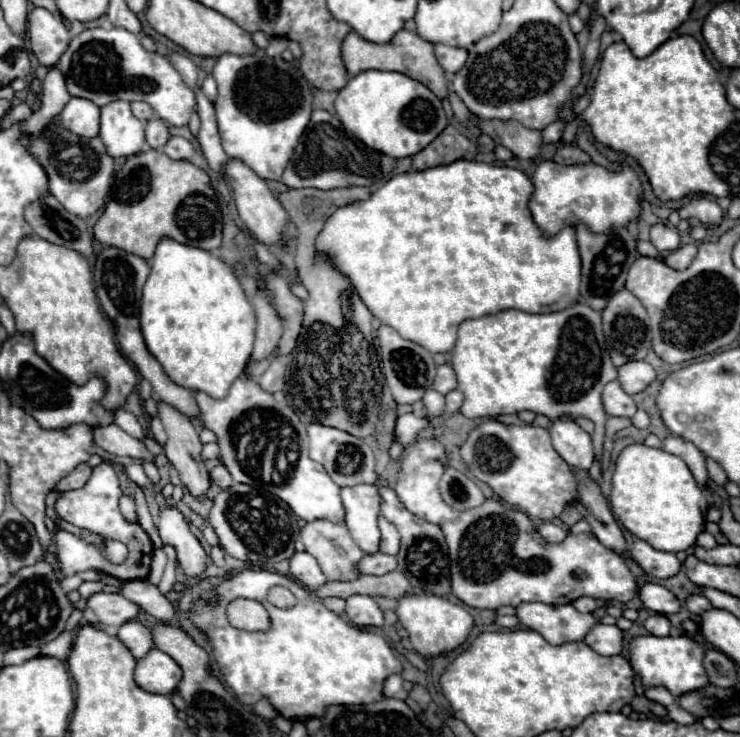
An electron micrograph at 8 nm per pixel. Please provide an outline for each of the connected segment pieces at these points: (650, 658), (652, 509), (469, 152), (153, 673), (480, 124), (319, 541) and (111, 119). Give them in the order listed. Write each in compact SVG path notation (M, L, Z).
M638 635L630 641L630 665L644 687L666 687L674 697L684 695L686 691L698 691L698 687L706 687L708 675L702 665L706 649L690 639L688 635L668 635L668 637L654 637L654 635Z
M644 443L628 445L618 455L612 475L610 505L624 529L648 541L654 549L672 553L694 547L696 537L704 531L704 515L708 509L708 501L686 463L664 449L646 447Z
M448 125L434 143L430 143L426 149L422 149L418 155L412 157L412 169L422 171L428 167L448 165L456 159L474 159L478 153L478 147L462 135L454 125Z
M150 649L142 659L138 659L134 681L140 689L148 693L170 695L176 691L180 679L182 669L178 667L178 663L174 663L170 655L158 649Z
M470 115L472 123L488 137L494 139L496 145L510 149L518 159L534 159L540 153L542 137L538 131L526 129L518 121L486 121Z
M326 519L310 521L302 527L300 539L310 555L316 557L322 573L328 577L328 581L354 581L360 577L358 571L358 559L364 557L364 551L354 543L348 529L342 523L330 523Z
M110 101L100 107L100 137L112 157L136 155L146 147L144 121L132 115L126 101Z

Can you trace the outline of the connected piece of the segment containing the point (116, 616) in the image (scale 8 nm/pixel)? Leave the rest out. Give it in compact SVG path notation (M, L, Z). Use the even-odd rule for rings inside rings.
M94 593L86 607L90 607L102 625L120 627L122 623L134 619L140 611L140 607L128 599L124 599L120 593Z

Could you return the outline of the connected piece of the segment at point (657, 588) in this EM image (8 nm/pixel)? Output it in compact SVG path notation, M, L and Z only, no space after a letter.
M644 583L638 589L638 595L640 595L642 605L650 611L670 615L680 609L680 601L676 599L676 595L658 583Z

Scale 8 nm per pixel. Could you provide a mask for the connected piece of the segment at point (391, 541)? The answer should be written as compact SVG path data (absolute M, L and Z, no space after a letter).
M382 515L378 517L378 527L380 527L380 533L382 533L380 551L386 553L386 555L396 555L398 547L400 547L400 535L398 535L396 527L390 521L386 521Z

